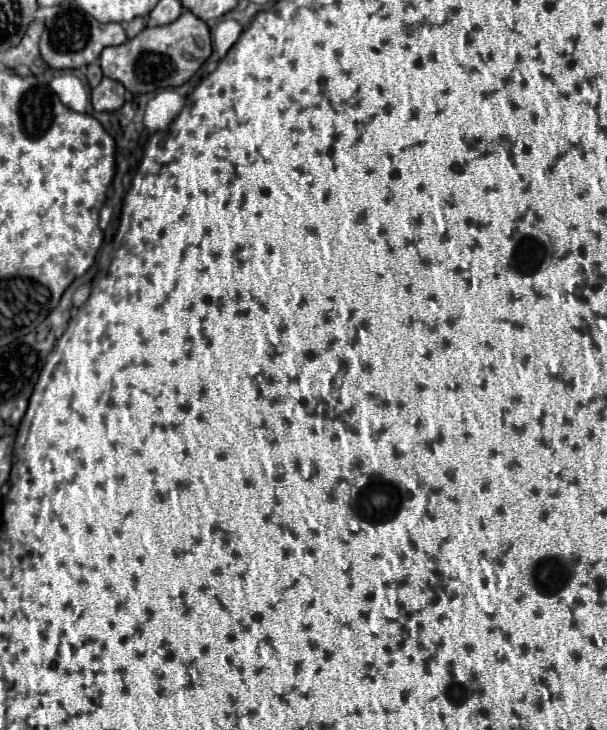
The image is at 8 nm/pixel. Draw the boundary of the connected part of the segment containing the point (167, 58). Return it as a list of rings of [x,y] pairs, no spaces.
[[[183,10],[181,16],[171,24],[143,28],[135,38],[125,40],[125,44],[105,48],[99,56],[99,64],[107,78],[123,82],[123,86],[133,94],[145,94],[185,84],[209,56],[209,26],[193,12]]]

